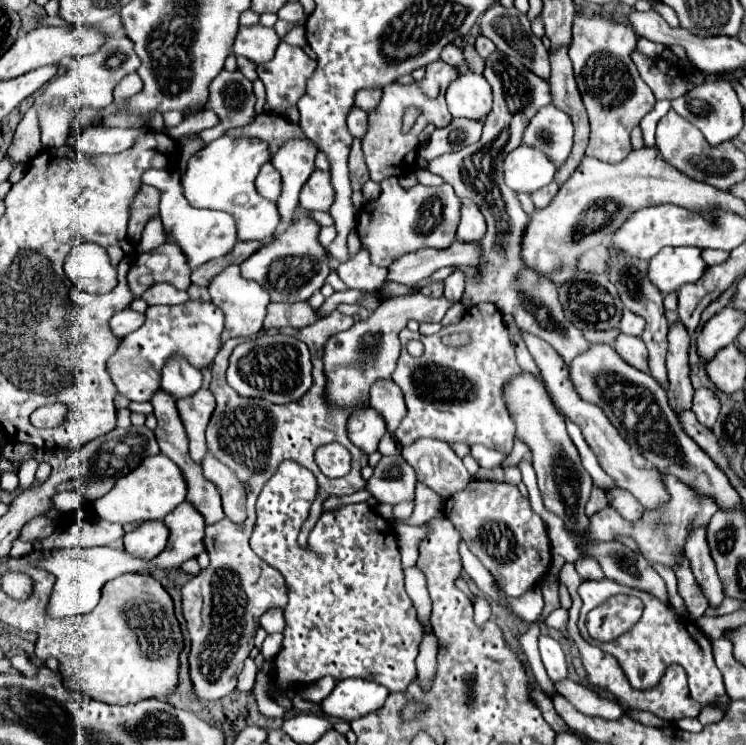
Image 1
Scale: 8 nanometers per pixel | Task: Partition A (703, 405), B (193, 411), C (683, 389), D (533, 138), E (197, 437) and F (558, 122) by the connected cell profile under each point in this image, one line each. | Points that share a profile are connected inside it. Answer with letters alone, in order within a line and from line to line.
A
B E
C
D F

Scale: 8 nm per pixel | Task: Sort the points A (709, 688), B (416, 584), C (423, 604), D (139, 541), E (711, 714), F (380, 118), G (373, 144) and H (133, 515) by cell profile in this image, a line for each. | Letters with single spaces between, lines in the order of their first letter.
A
B C
D
E
F G
H

